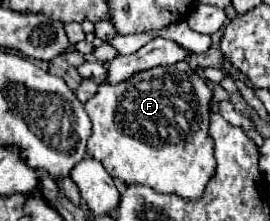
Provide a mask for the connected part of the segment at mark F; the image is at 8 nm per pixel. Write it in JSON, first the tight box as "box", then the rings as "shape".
{"box":[85,61,215,199],"shape":[[[185,61],[135,73],[117,85],[101,83],[99,91],[85,103],[85,111],[93,123],[87,153],[101,161],[113,179],[123,183],[149,185],[159,193],[175,193],[183,199],[199,199],[215,171],[213,143],[207,135],[209,101],[211,89]]]}

